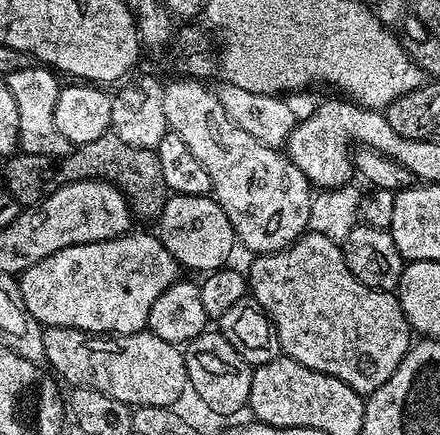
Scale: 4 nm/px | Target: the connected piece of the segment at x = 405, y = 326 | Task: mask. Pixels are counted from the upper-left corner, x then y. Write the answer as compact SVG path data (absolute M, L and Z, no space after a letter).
M310 231L279 252L259 255L249 269L249 293L275 324L280 350L297 363L325 375L340 377L361 395L375 393L397 371L413 344L413 330L398 296L365 287L349 271L342 248L336 242Z

